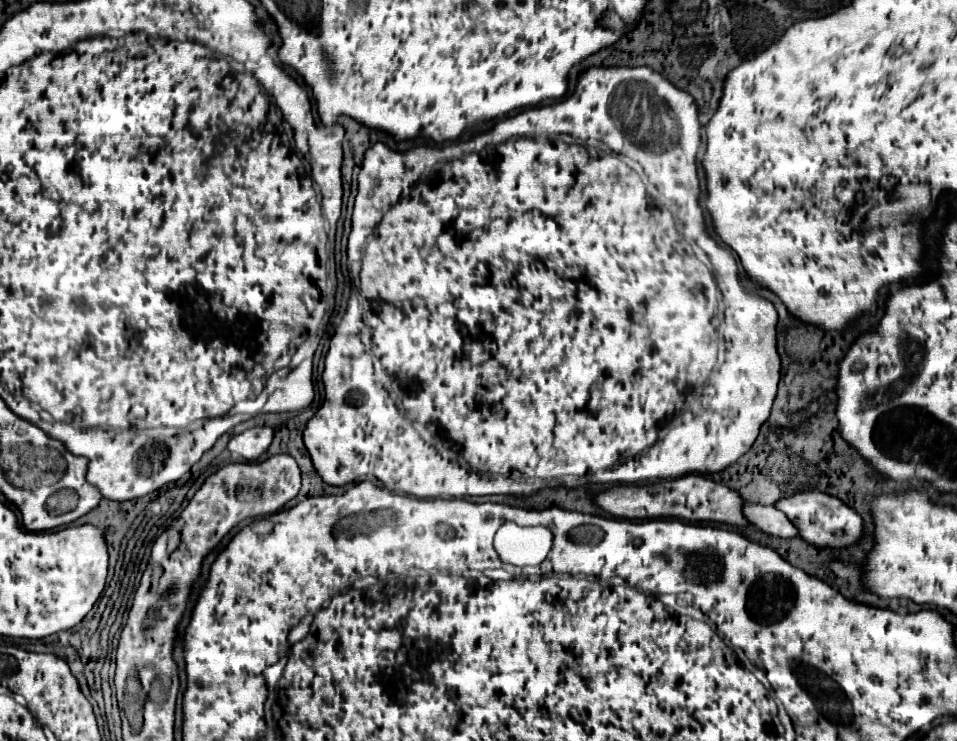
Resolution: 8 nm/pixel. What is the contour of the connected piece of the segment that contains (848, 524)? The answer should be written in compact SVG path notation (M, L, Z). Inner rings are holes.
M798 492L792 496L780 498L774 504L774 508L784 512L788 516L788 520L792 520L792 524L796 526L800 536L804 540L808 540L808 544L818 546L818 548L850 546L850 544L858 542L858 538L862 536L862 518L852 508L848 508L844 502L840 502L838 498L824 494L824 492Z

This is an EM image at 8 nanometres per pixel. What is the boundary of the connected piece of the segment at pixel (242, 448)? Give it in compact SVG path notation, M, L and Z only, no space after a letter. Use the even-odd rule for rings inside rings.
M268 426L250 428L250 430L234 436L228 444L228 450L240 454L244 460L256 460L258 456L262 456L268 450L272 438L274 438L274 430Z

